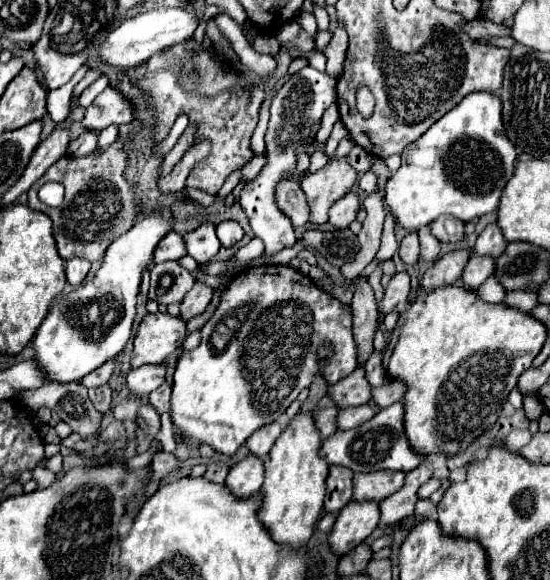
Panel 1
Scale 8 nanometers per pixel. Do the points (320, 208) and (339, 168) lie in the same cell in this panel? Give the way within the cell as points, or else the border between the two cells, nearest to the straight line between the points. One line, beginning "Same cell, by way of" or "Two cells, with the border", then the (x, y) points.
Same cell, by way of (320, 206)

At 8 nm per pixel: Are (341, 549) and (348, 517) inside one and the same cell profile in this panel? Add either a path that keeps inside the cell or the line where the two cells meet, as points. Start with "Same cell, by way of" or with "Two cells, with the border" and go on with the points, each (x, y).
Same cell, by way of (354, 521)

